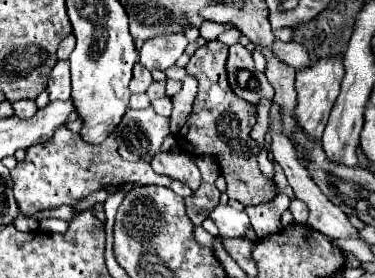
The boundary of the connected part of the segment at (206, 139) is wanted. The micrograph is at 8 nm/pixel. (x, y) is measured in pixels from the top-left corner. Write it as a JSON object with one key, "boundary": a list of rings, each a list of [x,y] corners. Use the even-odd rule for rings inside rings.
{"boundary":[[[209,41],[205,47],[199,47],[191,57],[185,69],[199,81],[199,93],[195,97],[193,111],[187,117],[187,123],[179,129],[175,139],[181,149],[187,149],[193,155],[215,157],[221,165],[221,175],[227,181],[229,199],[237,199],[247,207],[273,201],[277,197],[277,183],[273,179],[267,179],[257,165],[259,143],[251,139],[253,125],[257,123],[257,109],[253,103],[247,103],[233,93],[225,71],[227,53],[229,47],[225,43]]]}

